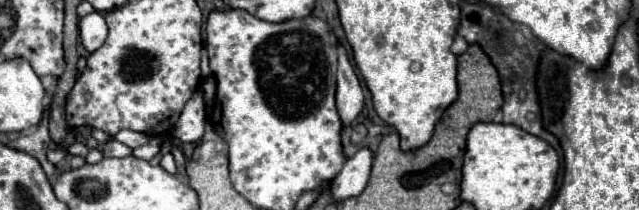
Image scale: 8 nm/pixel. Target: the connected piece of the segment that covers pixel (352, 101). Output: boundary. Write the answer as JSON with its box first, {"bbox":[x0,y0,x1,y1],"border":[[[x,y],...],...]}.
{"bbox":[337,48,363,126],"border":[[[339,48],[339,70],[337,70],[337,112],[343,126],[349,126],[363,110],[363,90],[353,66],[347,60],[343,48]]]}

